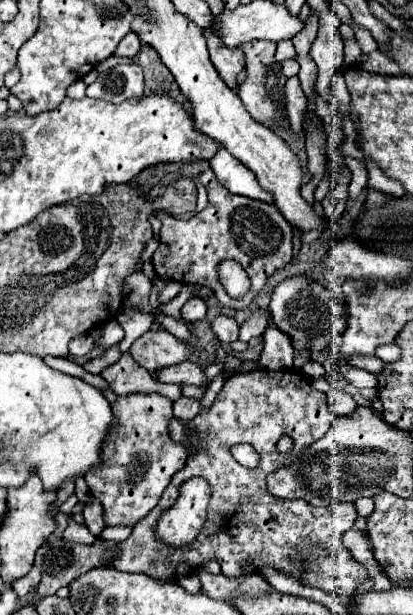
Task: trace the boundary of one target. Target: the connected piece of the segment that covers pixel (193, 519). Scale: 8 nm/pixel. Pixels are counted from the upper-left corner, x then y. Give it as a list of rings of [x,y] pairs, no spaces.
[[[202,479],[182,485],[176,505],[162,515],[162,541],[174,547],[190,545],[200,533],[210,499],[210,487]]]

